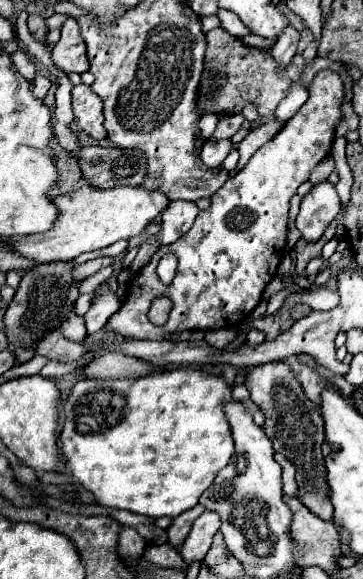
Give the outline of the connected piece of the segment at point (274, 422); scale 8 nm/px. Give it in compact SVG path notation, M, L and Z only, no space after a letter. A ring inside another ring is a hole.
M272 361L264 365L250 367L246 373L246 387L250 391L250 399L264 413L264 433L274 445L274 451L282 453L296 467L296 481L300 487L298 499L320 519L332 521L332 505L328 503L328 487L326 487L326 467L324 457L320 453L320 445L324 443L324 421L320 417L318 407L304 395L296 375L292 375L292 367L284 361Z

